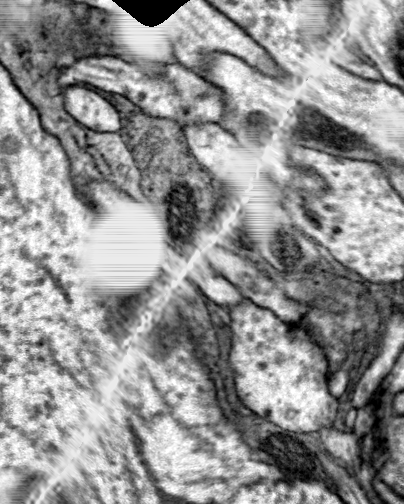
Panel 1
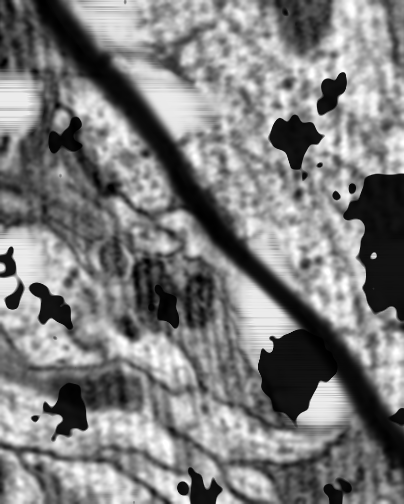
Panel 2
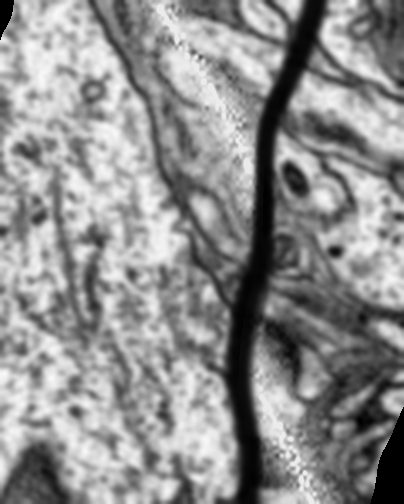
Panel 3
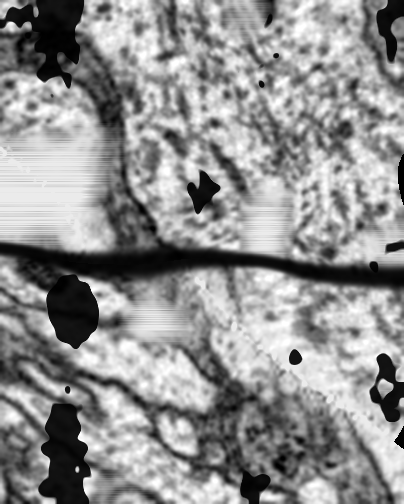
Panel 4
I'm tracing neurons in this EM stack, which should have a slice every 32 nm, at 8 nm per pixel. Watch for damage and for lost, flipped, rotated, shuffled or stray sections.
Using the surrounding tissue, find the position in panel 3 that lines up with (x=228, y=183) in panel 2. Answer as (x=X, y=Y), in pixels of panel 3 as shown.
(x=168, y=345)

